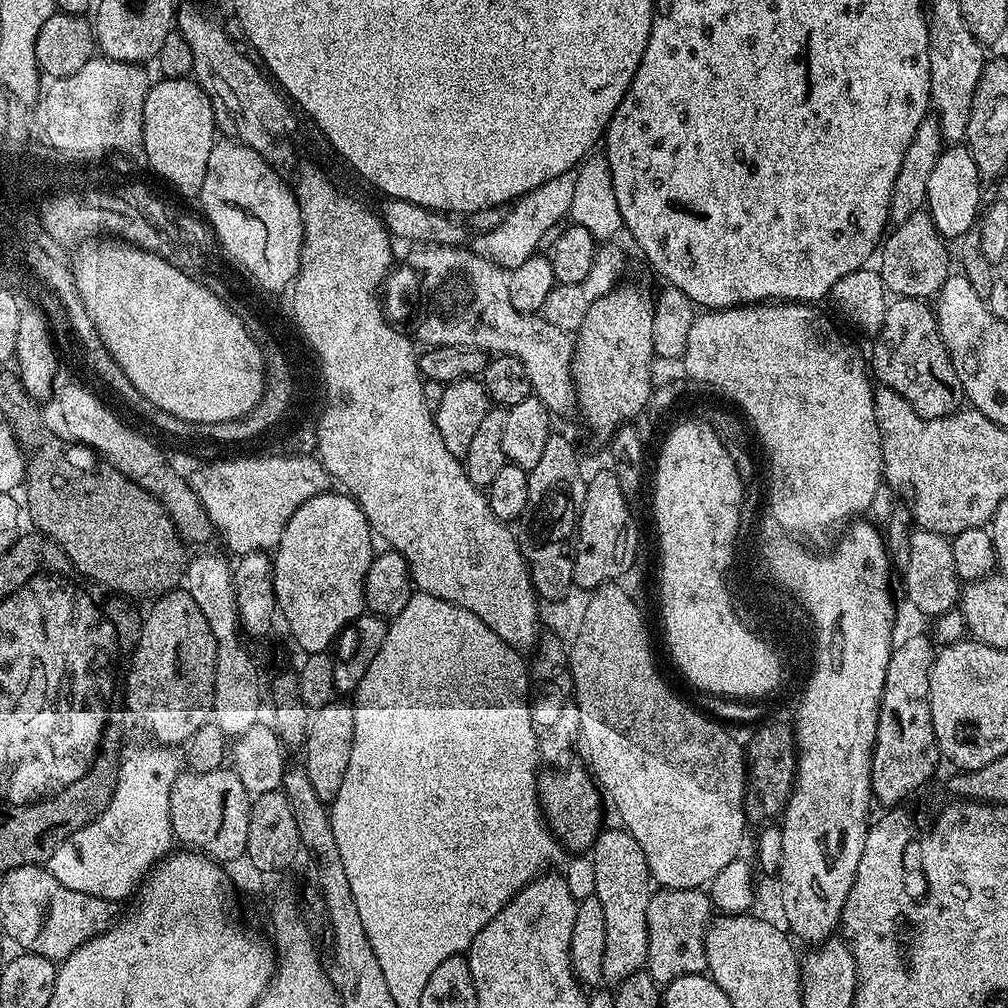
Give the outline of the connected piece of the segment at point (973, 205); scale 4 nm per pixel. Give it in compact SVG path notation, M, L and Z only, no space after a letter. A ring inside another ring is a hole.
M945 147L940 153L938 162L934 162L934 170L930 173L926 201L926 211L932 217L934 226L941 236L964 238L971 233L968 232L971 228L973 231L977 227L978 217L982 212L980 187L982 187L982 181L978 174L978 166L974 166L974 158L969 154L967 147Z

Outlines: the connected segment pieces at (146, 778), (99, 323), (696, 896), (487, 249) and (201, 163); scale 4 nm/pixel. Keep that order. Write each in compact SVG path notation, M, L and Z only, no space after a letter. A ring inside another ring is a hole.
M176 746L151 747L140 748L129 756L127 753L121 759L109 804L86 826L70 834L70 838L66 838L66 842L62 842L62 846L58 846L58 850L54 850L48 859L48 871L54 874L54 878L58 878L58 882L62 882L62 886L70 886L70 890L78 890L82 894L94 894L94 898L127 901L139 889L144 877L169 855L173 847L171 844L174 844L170 822L170 790L178 773L185 767L186 756Z
M100 238L92 245L92 256L80 260L76 288L90 314L93 329L138 394L166 414L196 424L243 420L259 406L264 393L264 355L257 341L248 335L243 319L236 317L223 299L215 297L170 260L132 243Z
M666 888L653 891L648 909L646 910L646 926L648 927L648 963L647 972L656 983L667 986L672 980L683 976L699 976L707 966L706 946L704 936L707 934L709 923L714 916L712 897L707 891L698 888Z
M574 170L560 174L520 197L500 225L477 238L473 251L506 270L522 265L526 258L537 253L544 236L546 238L562 222L560 220L568 216L576 178Z
M195 79L158 80L149 87L146 106L142 110L142 156L166 183L173 184L182 195L199 197L202 182L206 182L210 150L218 139L212 99Z

